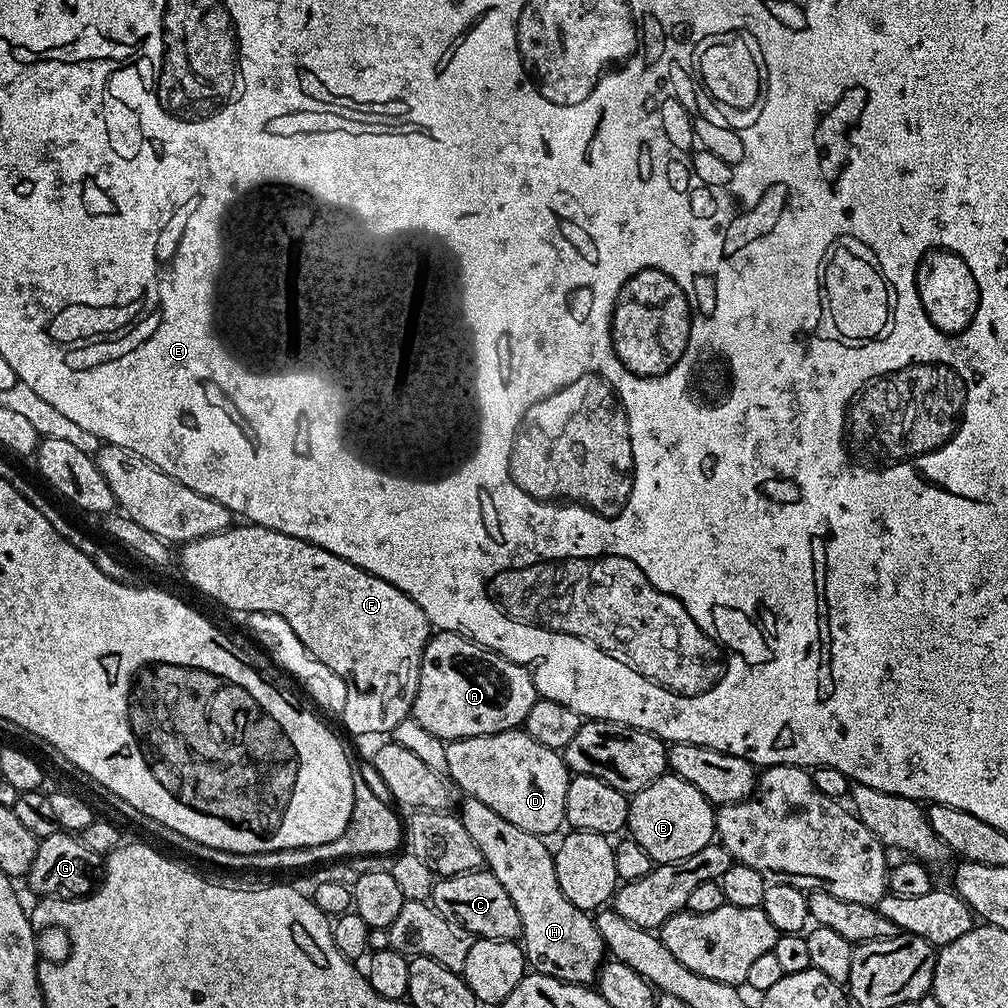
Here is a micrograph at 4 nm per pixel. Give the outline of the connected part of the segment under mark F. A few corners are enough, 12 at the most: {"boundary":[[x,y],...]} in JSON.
{"boundary":[[247,522],[179,549],[237,614],[286,618],[356,736],[412,715],[430,625],[390,582]]}

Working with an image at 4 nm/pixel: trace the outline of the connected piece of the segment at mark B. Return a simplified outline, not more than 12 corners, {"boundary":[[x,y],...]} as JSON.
{"boundary":[[665,774],[631,797],[626,828],[653,862],[713,843],[713,805]]}

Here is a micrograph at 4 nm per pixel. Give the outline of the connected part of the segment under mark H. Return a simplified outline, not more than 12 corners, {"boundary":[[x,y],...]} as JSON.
{"boundary":[[471,798],[458,809],[516,907],[527,963],[591,985],[606,949],[553,849]]}

